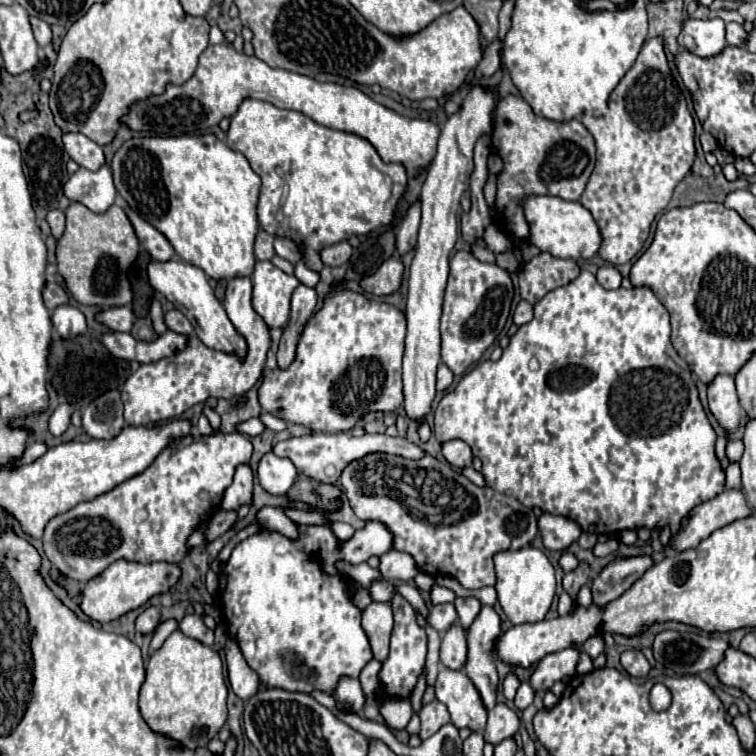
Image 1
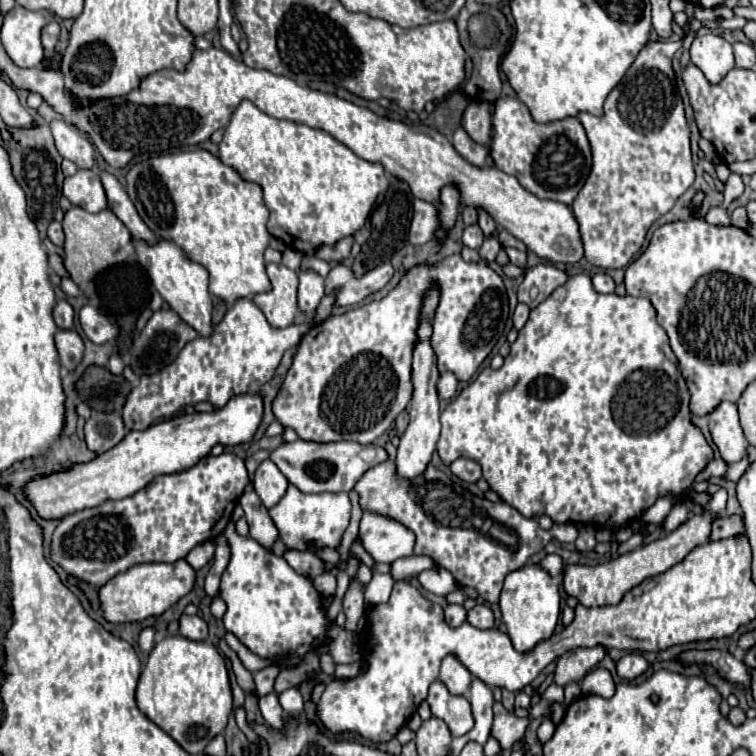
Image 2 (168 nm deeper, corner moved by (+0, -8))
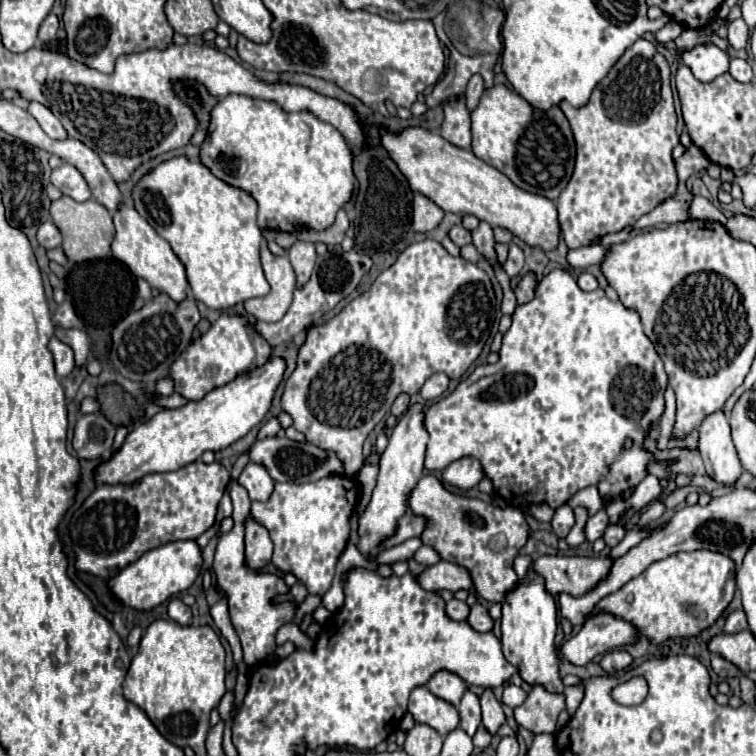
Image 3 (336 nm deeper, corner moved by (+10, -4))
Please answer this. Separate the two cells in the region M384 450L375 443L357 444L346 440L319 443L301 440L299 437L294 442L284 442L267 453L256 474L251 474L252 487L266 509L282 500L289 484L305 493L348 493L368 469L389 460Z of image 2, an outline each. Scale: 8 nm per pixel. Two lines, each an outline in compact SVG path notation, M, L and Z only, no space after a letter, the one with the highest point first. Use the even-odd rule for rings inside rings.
M300 437L294 442L284 442L267 453L288 483L305 493L350 492L368 469L388 459L383 447L372 444L357 444L354 441L341 442L309 442Z
M264 457L264 462L258 466L256 474L252 472L251 483L266 509L282 500L289 485L286 476L282 475L278 466L267 457Z

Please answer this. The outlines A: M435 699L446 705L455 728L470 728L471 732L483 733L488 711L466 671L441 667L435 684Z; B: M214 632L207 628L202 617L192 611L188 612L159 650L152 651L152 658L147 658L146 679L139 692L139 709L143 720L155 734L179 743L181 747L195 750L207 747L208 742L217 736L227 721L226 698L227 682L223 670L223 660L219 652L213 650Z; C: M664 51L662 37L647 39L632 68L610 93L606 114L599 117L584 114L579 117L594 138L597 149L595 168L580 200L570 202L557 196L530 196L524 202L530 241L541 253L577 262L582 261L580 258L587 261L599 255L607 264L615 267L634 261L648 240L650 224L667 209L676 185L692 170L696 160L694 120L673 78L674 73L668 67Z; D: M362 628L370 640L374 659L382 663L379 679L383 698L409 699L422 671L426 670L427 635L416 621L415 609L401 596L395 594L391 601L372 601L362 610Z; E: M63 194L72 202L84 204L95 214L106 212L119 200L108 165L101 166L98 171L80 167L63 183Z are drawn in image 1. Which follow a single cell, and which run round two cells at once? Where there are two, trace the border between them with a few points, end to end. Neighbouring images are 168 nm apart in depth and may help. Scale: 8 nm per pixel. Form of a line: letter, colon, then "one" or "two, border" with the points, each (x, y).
A: one
B: two, border (178, 629), (194, 637), (210, 647)
C: two, border (578, 201), (591, 213), (601, 234), (602, 241), (597, 251), (598, 254)
D: two, border (391, 601), (393, 628), (389, 640), (389, 652), (382, 663)
E: one

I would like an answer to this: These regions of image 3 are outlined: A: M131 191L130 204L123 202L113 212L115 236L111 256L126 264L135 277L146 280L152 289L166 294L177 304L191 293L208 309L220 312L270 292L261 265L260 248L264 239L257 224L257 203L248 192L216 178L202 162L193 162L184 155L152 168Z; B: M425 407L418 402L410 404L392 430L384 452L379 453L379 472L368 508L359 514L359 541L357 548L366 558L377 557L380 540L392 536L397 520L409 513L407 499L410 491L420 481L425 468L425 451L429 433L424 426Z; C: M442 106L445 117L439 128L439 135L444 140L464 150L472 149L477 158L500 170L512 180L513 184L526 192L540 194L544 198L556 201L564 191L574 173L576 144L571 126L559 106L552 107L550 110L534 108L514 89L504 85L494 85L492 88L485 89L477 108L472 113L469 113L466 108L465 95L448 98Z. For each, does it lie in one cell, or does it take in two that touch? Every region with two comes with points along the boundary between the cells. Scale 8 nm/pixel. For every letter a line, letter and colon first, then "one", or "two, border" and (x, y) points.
A: two, border (130, 203), (135, 211), (169, 245), (173, 253), (183, 263), (190, 292)
B: one
C: two, border (471, 113), (470, 131), (471, 148)

